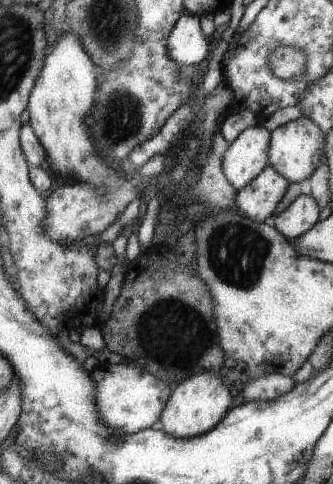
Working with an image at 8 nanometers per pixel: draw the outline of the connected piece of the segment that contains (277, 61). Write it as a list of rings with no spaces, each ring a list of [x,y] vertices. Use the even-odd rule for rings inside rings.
[[[279,45],[269,54],[272,73],[281,80],[297,80],[303,76],[306,56],[295,47]]]

